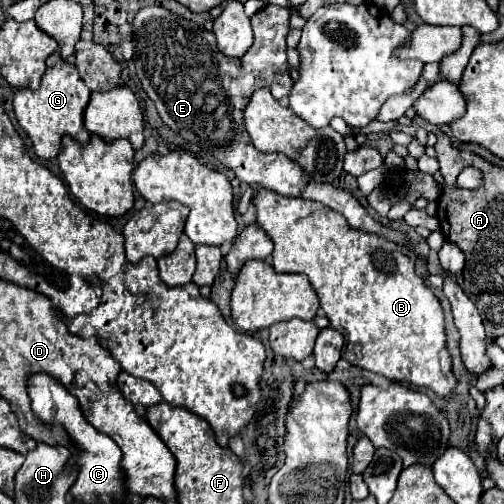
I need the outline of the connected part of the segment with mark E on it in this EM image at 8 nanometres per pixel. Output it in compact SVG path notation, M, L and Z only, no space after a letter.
M146 6L142 8L136 18L134 18L134 64L136 64L136 74L142 82L144 92L148 94L148 98L156 104L156 110L160 114L160 118L166 122L166 126L170 126L174 132L178 132L184 140L200 146L202 150L214 154L224 166L228 166L236 178L240 182L246 184L260 184L264 188L270 188L282 196L294 196L294 198L308 198L308 200L316 200L322 202L324 206L340 212L348 224L352 228L360 228L364 232L372 232L372 234L382 234L386 240L392 240L396 244L406 246L406 236L402 232L396 232L392 228L386 228L382 224L378 224L374 218L370 218L366 214L366 210L360 206L360 202L346 190L334 188L332 184L326 182L316 182L308 172L304 172L298 164L294 164L294 160L290 160L288 156L282 154L262 154L254 148L254 144L250 142L250 136L244 128L244 108L250 102L250 96L254 94L254 90L258 88L270 88L270 90L284 90L282 96L288 96L292 90L294 80L288 74L288 60L286 60L286 34L290 30L288 26L288 18L290 18L290 10L288 8L280 8L280 6L266 6L264 10L260 10L258 14L252 16L252 30L254 30L254 44L252 48L246 52L246 56L242 58L226 58L218 48L216 48L216 40L214 34L204 30L202 26L194 26L194 22L172 14L170 10L162 8L162 6Z

